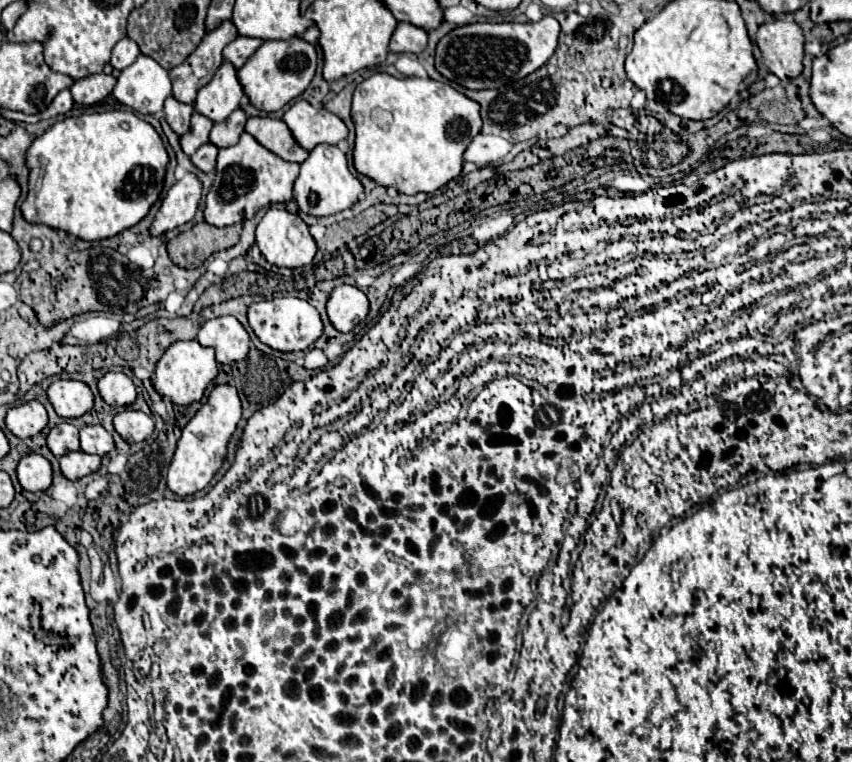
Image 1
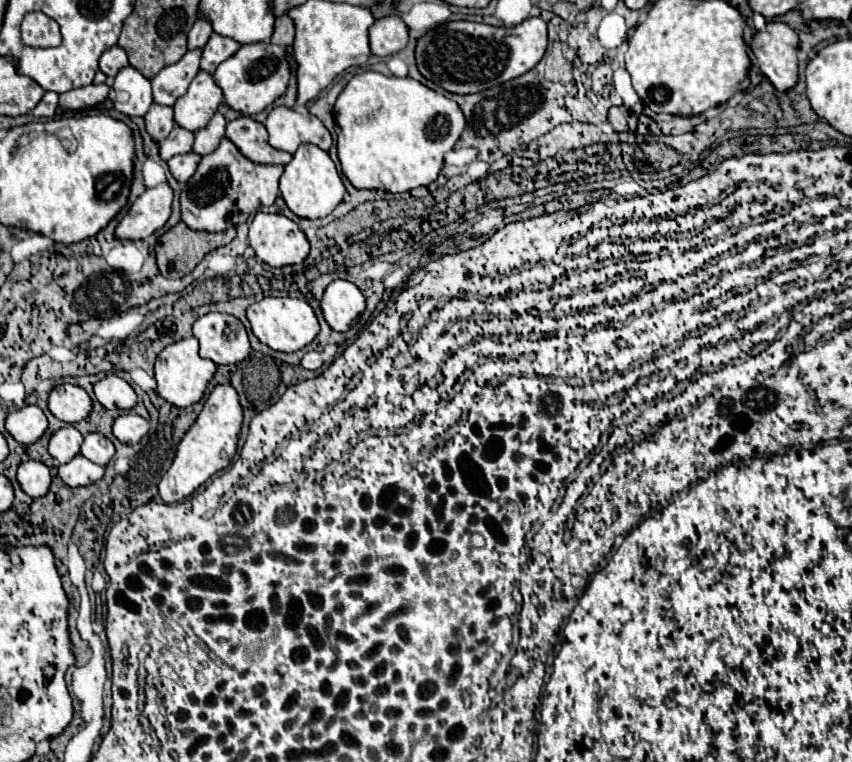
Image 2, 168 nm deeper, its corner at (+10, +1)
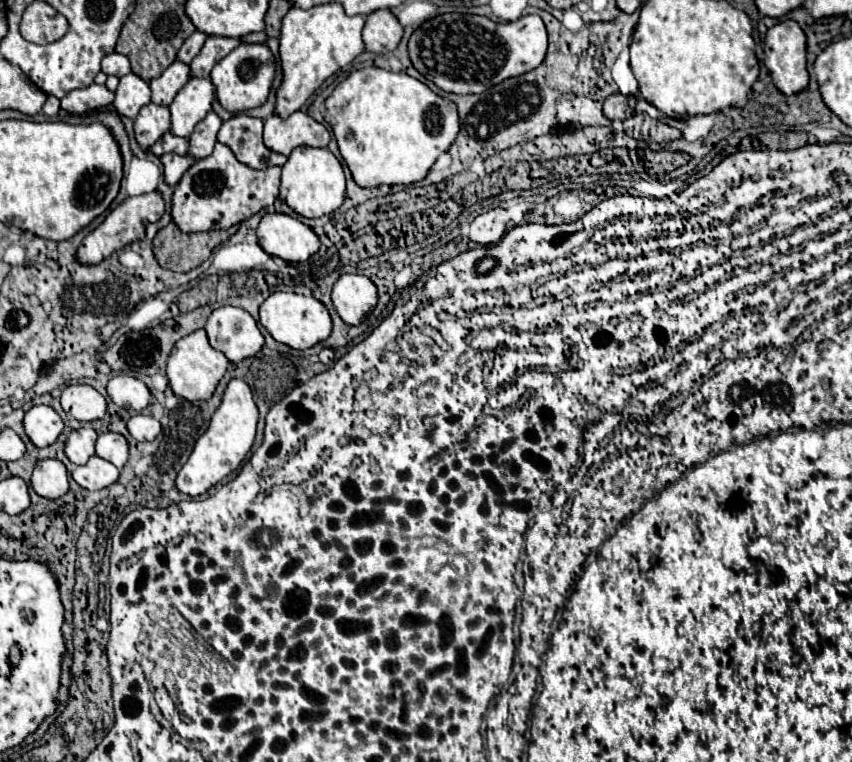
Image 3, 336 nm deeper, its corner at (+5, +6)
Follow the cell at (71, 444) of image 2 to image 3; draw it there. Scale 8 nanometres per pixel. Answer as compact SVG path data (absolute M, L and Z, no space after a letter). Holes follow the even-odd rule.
M84 426L80 430L74 430L68 440L66 440L66 456L70 458L72 464L86 464L96 452L94 452L94 444L96 444L96 430L92 430L90 426Z

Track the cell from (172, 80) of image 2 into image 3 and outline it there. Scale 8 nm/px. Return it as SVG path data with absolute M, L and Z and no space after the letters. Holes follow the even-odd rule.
M172 62L158 78L150 80L150 98L154 104L170 106L178 90L190 80L190 66Z

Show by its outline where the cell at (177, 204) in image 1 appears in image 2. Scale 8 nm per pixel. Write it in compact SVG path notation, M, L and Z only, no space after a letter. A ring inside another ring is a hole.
M161 183L153 189L147 189L137 201L129 207L125 217L115 229L115 235L119 239L147 239L153 235L153 231L161 229L169 215L173 205L173 189L169 183Z

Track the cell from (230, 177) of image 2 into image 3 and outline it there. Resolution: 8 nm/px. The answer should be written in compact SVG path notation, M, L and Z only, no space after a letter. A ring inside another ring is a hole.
M216 144L208 158L196 160L180 178L172 194L172 222L180 232L228 230L234 224L248 220L262 208L268 208L278 198L280 168L254 170L238 164L234 154L224 144Z

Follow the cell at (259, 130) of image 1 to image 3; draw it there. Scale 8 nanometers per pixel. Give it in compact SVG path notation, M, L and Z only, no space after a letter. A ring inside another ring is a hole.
M236 114L224 122L218 130L218 142L226 144L238 162L254 168L266 170L270 166L284 166L286 158L282 154L270 152L262 142L262 120L246 114Z

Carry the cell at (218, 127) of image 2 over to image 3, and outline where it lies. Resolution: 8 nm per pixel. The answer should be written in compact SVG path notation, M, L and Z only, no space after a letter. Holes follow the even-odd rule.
M208 112L206 118L202 118L194 132L188 136L188 154L192 158L206 158L212 154L214 150L214 144L216 144L216 134L218 134L218 128L220 128L222 120L216 116L216 112Z

